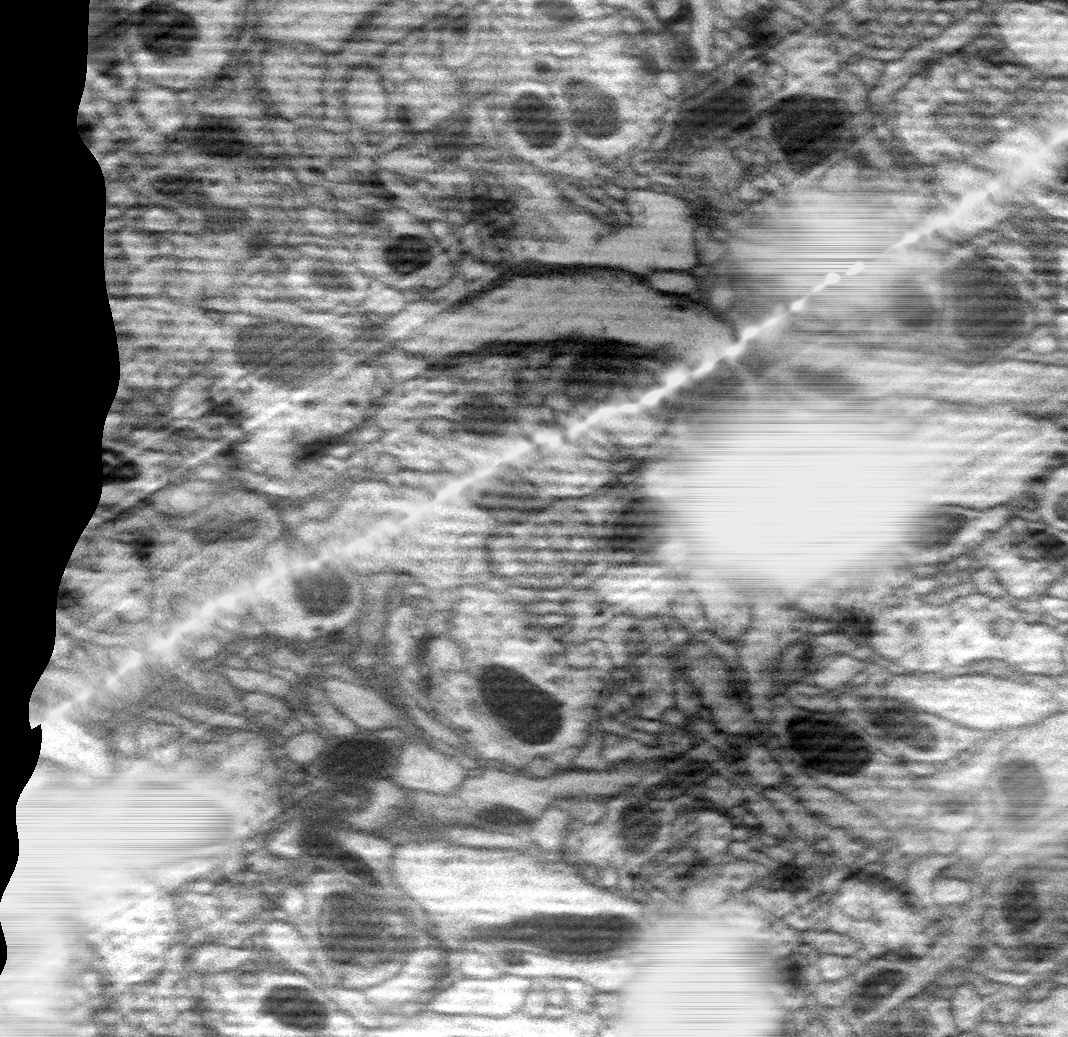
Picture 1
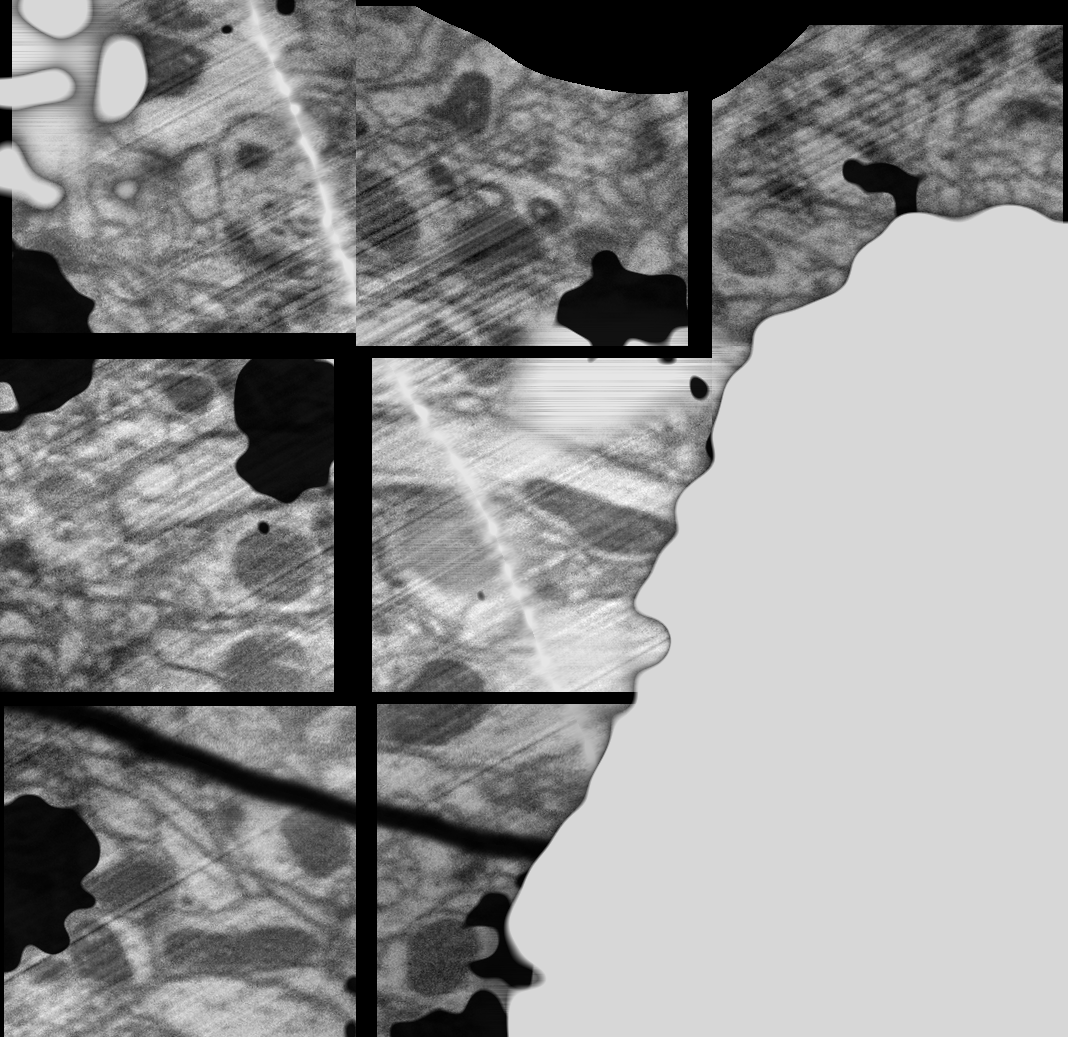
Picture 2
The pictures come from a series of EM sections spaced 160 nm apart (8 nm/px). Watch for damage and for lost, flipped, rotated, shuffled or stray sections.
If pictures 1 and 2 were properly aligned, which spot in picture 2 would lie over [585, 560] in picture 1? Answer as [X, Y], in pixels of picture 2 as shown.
[390, 734]

